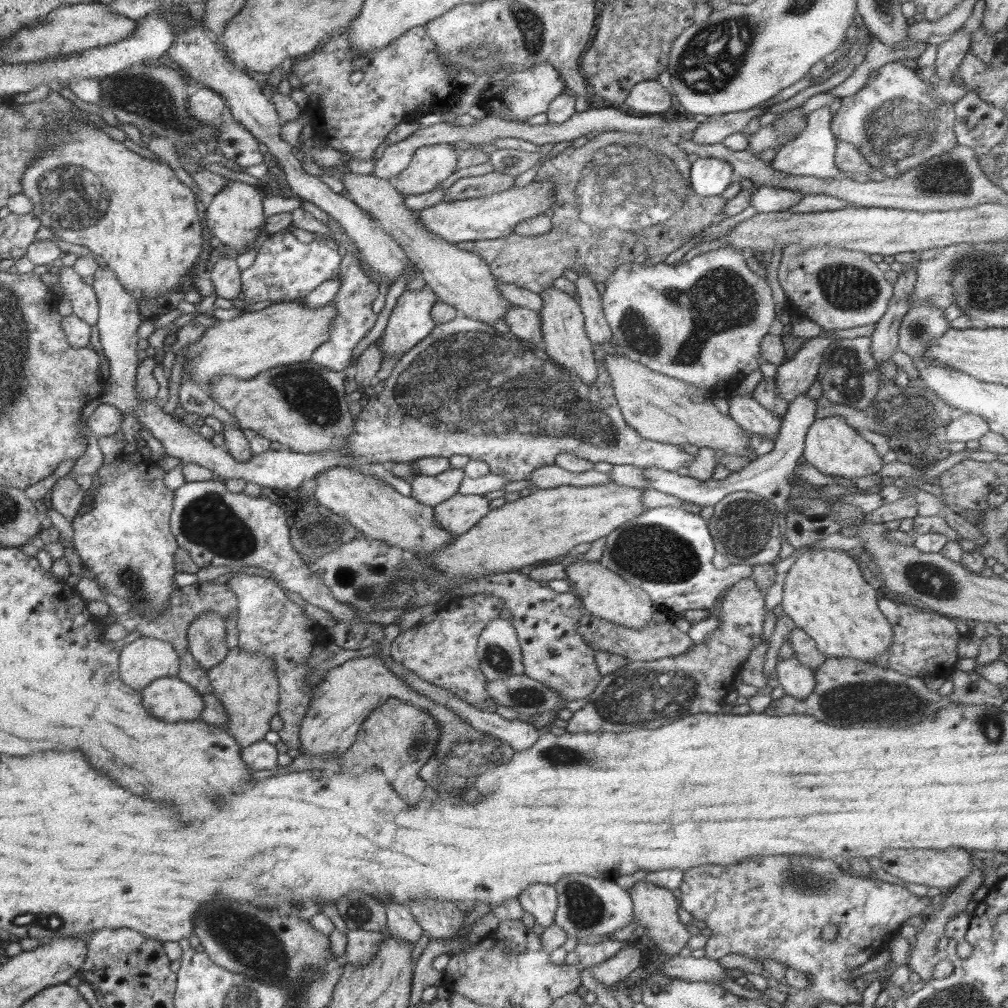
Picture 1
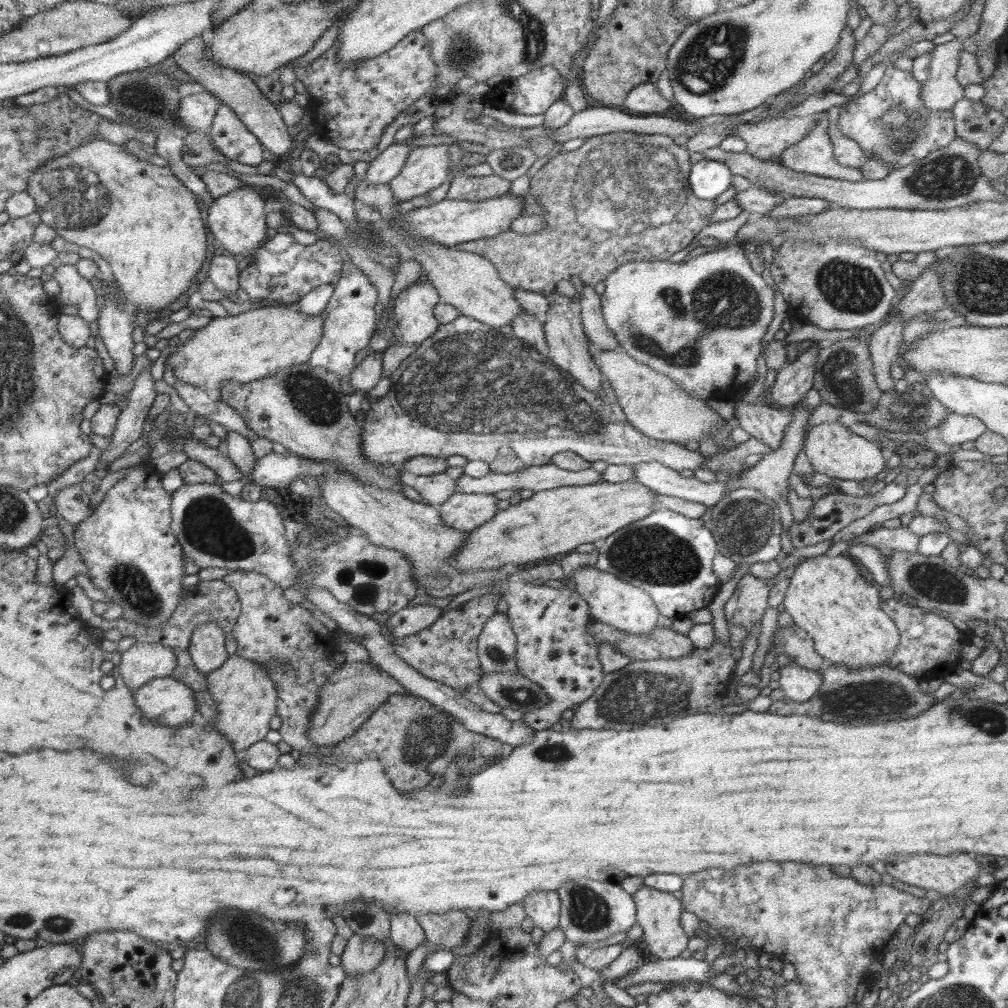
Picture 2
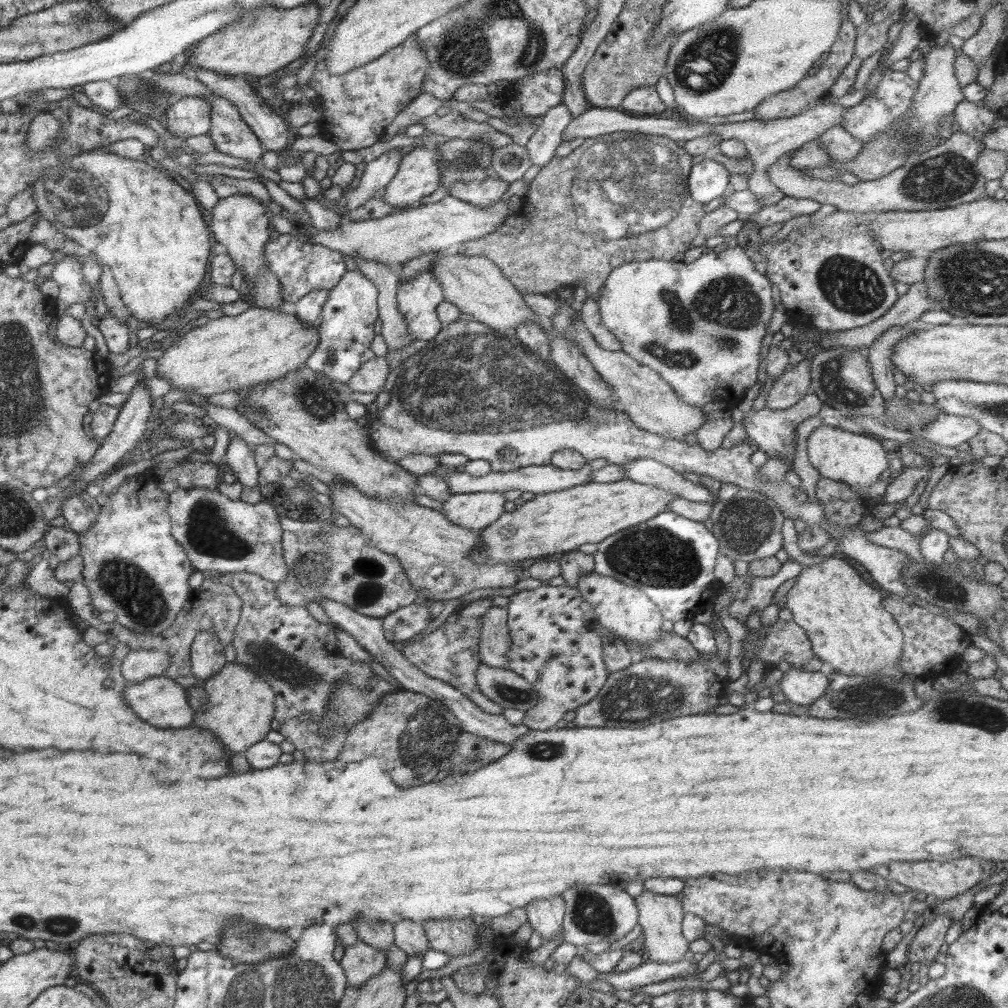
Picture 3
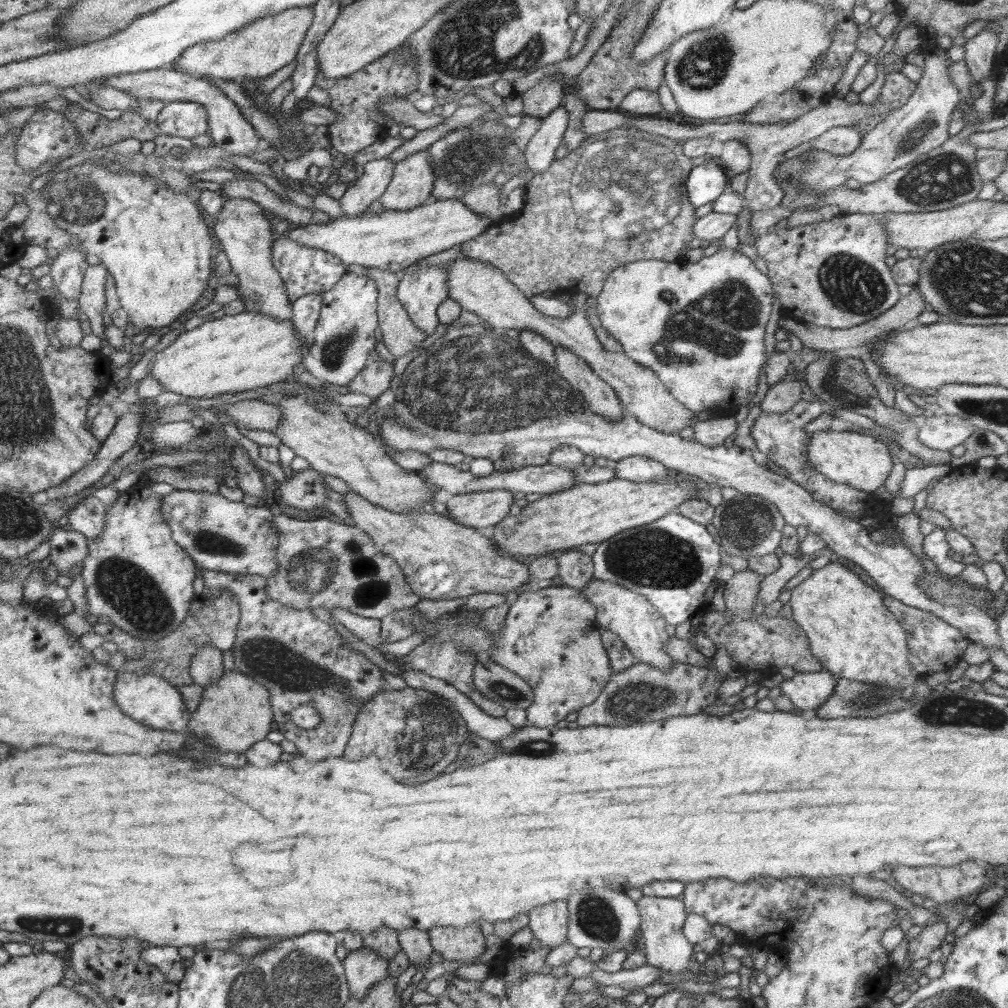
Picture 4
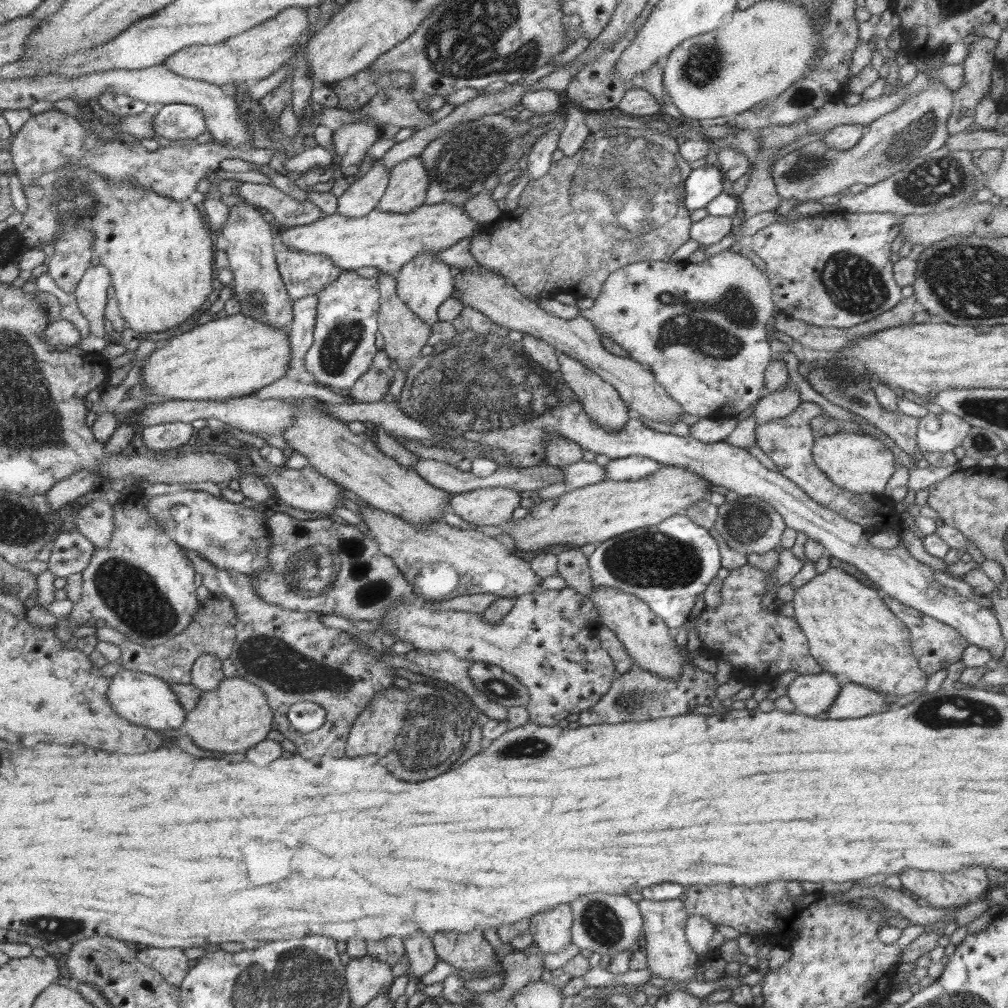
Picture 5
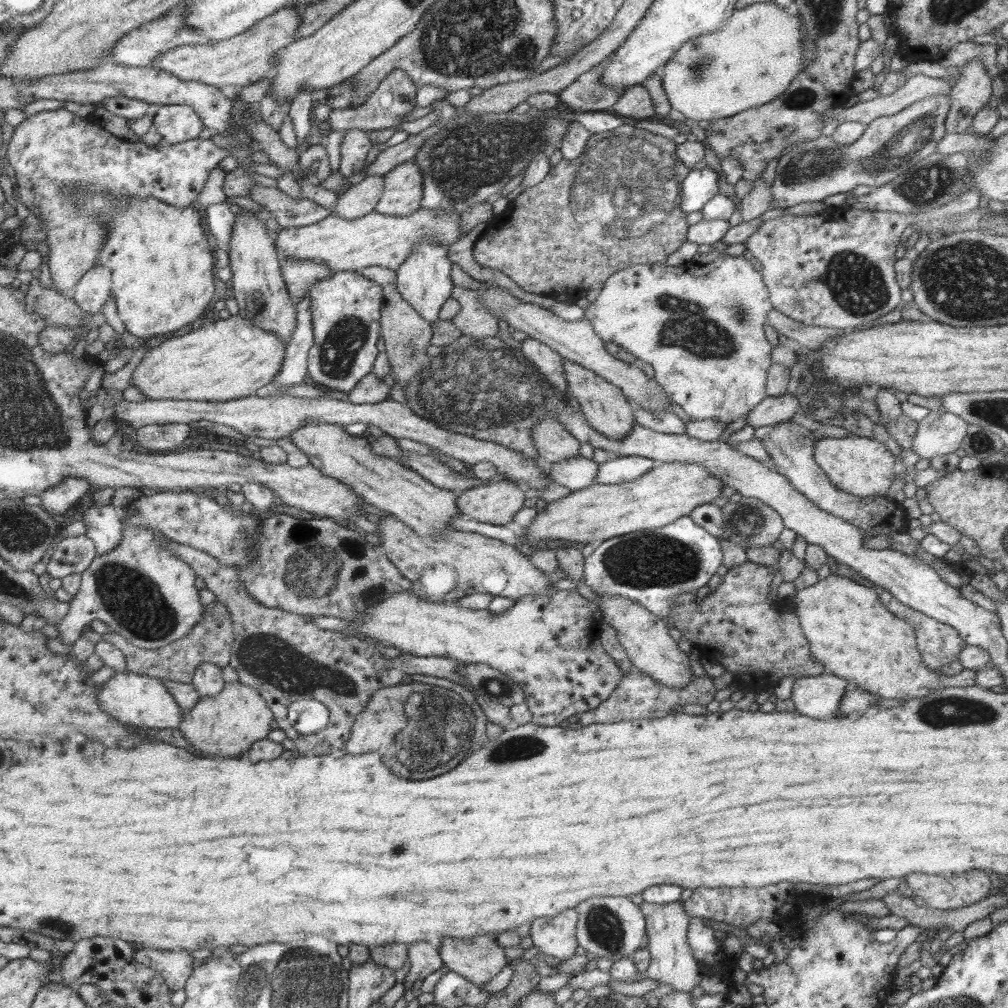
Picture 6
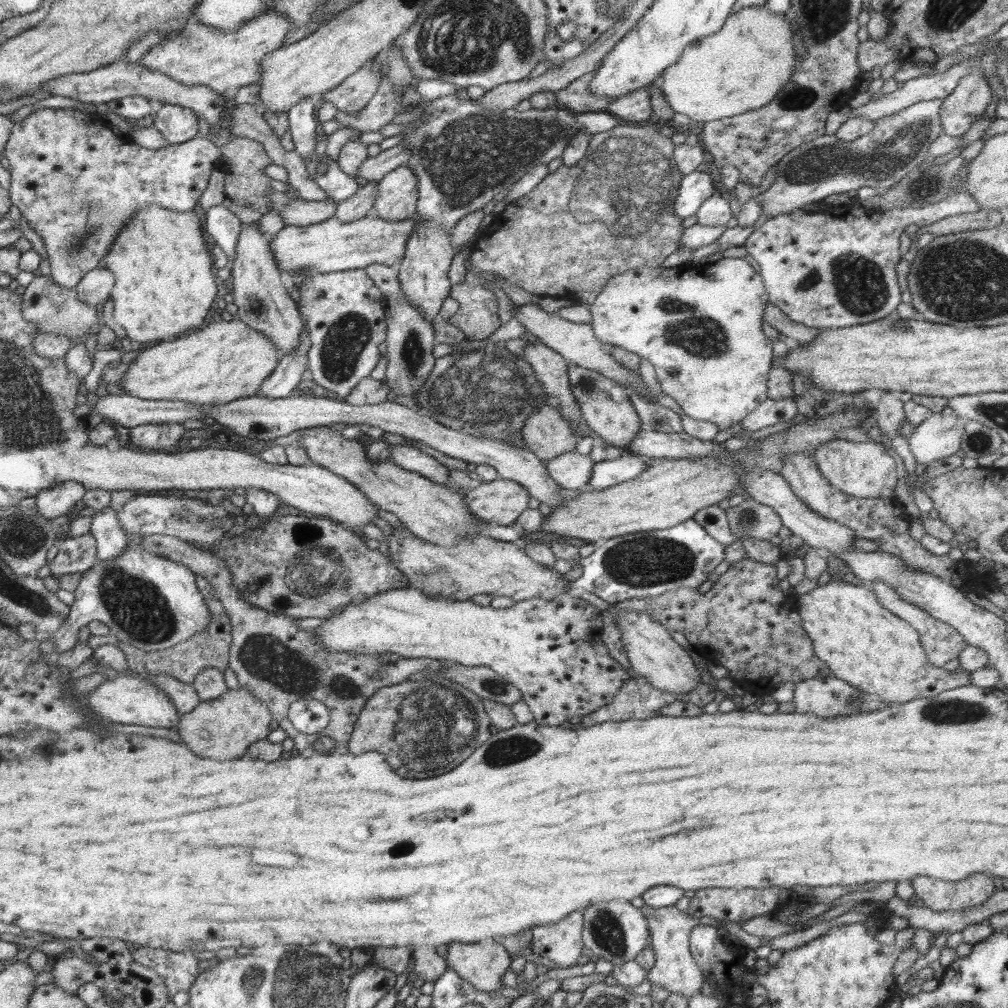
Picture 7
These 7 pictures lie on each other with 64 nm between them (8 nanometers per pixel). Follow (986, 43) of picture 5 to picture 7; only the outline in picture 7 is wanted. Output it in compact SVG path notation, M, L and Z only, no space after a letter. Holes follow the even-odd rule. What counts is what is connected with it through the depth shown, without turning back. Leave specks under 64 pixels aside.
M983 71L966 74L943 100L940 111L943 132L951 137L962 137L973 122L982 118L991 101L990 85Z

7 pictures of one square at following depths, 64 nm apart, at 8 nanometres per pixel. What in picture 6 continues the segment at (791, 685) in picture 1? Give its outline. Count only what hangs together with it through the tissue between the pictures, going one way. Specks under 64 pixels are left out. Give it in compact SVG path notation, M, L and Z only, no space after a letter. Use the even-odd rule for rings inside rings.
M826 673L796 680L791 700L799 714L827 720L838 713L846 690L846 681Z

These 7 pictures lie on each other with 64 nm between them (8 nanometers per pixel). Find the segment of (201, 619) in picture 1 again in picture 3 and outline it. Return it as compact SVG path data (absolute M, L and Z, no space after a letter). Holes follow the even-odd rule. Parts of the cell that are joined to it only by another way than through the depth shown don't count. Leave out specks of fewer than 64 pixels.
M202 631L196 634L190 656L192 672L200 682L206 682L227 663L223 648L216 633Z

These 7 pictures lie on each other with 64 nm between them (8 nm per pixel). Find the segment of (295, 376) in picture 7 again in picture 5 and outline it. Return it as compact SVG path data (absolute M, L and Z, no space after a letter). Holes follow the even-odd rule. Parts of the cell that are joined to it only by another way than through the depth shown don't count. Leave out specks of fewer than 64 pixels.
M310 295L293 301L293 319L289 328L289 369L305 369L305 358L313 344L313 330L317 315L318 297Z

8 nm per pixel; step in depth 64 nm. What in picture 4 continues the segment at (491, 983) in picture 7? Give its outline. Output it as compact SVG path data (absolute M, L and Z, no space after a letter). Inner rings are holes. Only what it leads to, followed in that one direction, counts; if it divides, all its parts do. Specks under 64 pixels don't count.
M478 922L461 927L435 926L429 928L427 933L433 950L442 956L444 963L458 962L459 967L479 964L478 959L486 948L484 935Z

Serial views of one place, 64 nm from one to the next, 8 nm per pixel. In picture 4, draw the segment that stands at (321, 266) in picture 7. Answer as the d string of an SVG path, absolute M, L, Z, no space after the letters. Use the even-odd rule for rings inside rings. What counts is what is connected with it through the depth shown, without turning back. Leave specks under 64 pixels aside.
M450 198L440 202L424 202L422 206L404 212L385 210L376 215L366 213L357 217L330 218L330 222L322 225L311 223L303 228L291 227L286 235L300 246L334 254L346 268L355 264L386 270L400 280L406 267L416 265L418 260L432 254L476 240L492 224L494 222L488 218L474 214L461 200Z

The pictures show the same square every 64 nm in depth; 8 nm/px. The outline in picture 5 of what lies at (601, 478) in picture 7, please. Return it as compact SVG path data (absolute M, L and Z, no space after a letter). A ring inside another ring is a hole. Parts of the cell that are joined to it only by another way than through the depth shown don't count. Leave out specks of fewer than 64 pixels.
M640 455L611 460L606 465L606 478L614 482L640 481L659 471L661 463Z

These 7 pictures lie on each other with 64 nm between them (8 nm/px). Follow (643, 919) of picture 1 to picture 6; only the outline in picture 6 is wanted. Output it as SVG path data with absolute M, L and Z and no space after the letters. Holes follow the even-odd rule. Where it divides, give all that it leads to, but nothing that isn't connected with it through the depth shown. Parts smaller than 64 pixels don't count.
M679 901L668 904L643 902L639 907L646 921L647 949L652 957L650 968L644 971L646 978L658 980L660 984L670 984L674 991L692 994L692 990L700 984L702 973L687 941L691 916Z

